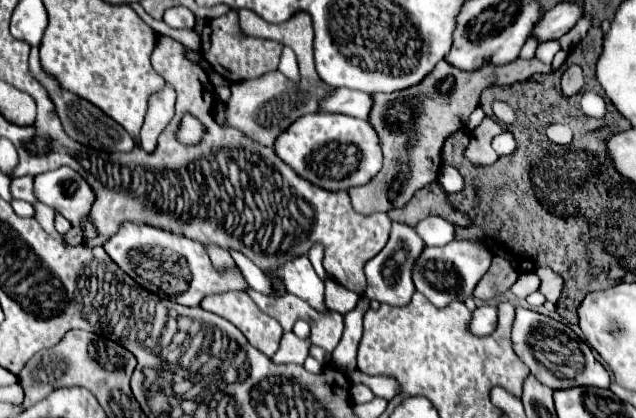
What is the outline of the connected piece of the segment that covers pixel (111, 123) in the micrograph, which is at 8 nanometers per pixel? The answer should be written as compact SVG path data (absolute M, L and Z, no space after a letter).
M39 46L31 47L29 68L31 76L33 76L33 78L47 90L47 94L51 96L51 100L53 100L53 104L55 104L55 110L57 110L57 116L59 116L59 120L61 120L61 124L63 124L63 130L67 132L69 138L73 138L75 142L81 142L83 146L101 148L101 150L107 150L107 152L129 152L129 150L135 146L133 138L125 132L123 126L119 126L115 120L111 120L107 114L103 114L103 112L101 112L97 106L93 106L91 102L87 102L87 100L83 100L83 98L79 98L79 96L75 96L75 94L71 94L71 92L59 88L59 84L57 84L51 76L43 74L43 68L41 68L39 58Z

